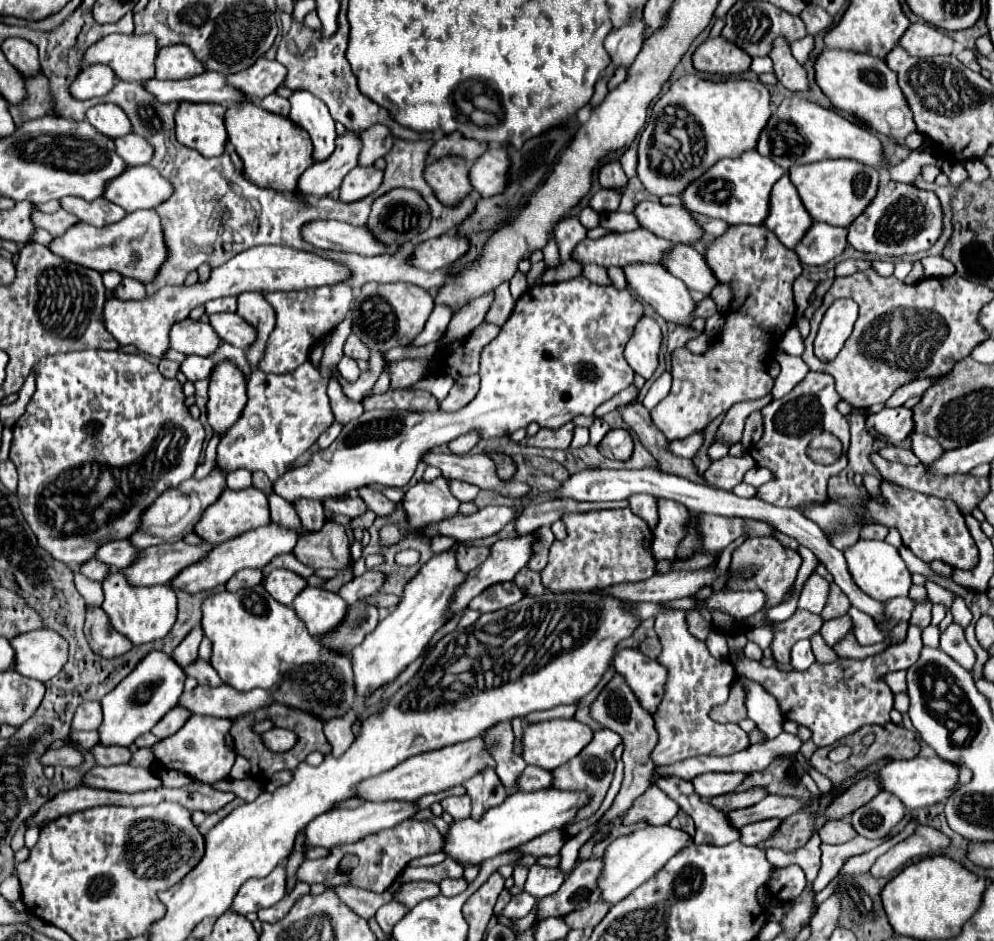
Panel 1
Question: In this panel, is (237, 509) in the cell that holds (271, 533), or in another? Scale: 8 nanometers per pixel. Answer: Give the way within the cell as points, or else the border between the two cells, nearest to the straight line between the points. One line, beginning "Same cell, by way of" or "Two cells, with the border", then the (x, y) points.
Two cells, with the border (216, 544), (230, 541), (246, 533), (249, 529), (262, 527), (270, 523), (270, 521)

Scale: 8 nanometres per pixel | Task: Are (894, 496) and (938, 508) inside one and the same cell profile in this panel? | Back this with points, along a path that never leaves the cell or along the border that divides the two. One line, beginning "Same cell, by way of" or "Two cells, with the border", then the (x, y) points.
Same cell, by way of (908, 509)

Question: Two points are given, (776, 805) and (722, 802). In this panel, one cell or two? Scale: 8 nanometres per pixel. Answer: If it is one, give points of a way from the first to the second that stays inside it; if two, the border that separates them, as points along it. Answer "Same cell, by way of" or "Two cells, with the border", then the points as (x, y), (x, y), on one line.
Two cells, with the border (727, 814), (731, 811), (752, 807), (753, 805), (760, 803), (765, 797), (768, 797), (768, 795)

